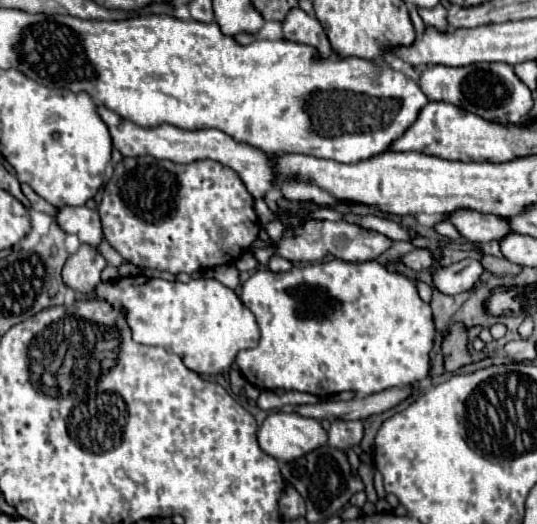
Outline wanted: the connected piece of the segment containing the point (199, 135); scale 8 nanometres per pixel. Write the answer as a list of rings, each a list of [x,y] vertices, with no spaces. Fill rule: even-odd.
[[[104,105],[98,107],[98,115],[108,125],[110,135],[112,135],[112,143],[124,157],[152,155],[156,159],[168,159],[168,161],[174,161],[174,163],[192,163],[192,161],[198,161],[198,159],[212,159],[212,161],[218,161],[222,165],[228,165],[234,171],[238,171],[238,175],[242,177],[246,189],[256,199],[264,197],[268,191],[274,189],[274,183],[276,183],[276,157],[278,155],[274,155],[274,153],[270,155],[270,153],[266,153],[266,151],[262,151],[254,145],[248,145],[248,143],[238,143],[220,129],[184,131],[184,129],[178,129],[174,125],[160,125],[156,129],[146,129],[146,127],[140,127],[140,125],[124,119],[124,117],[120,117],[118,113],[106,109]]]

